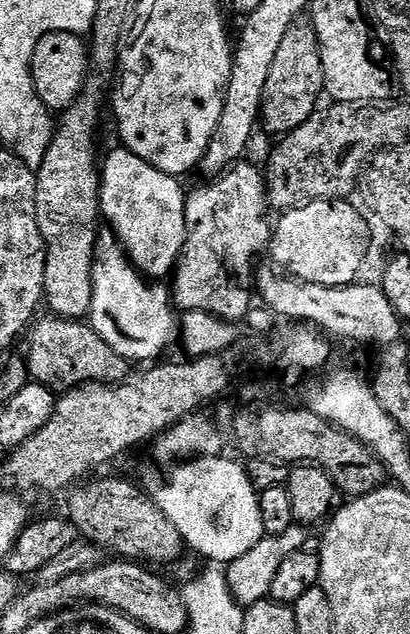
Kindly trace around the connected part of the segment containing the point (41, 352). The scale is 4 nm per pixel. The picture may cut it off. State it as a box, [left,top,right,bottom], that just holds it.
[26,314,125,393]

